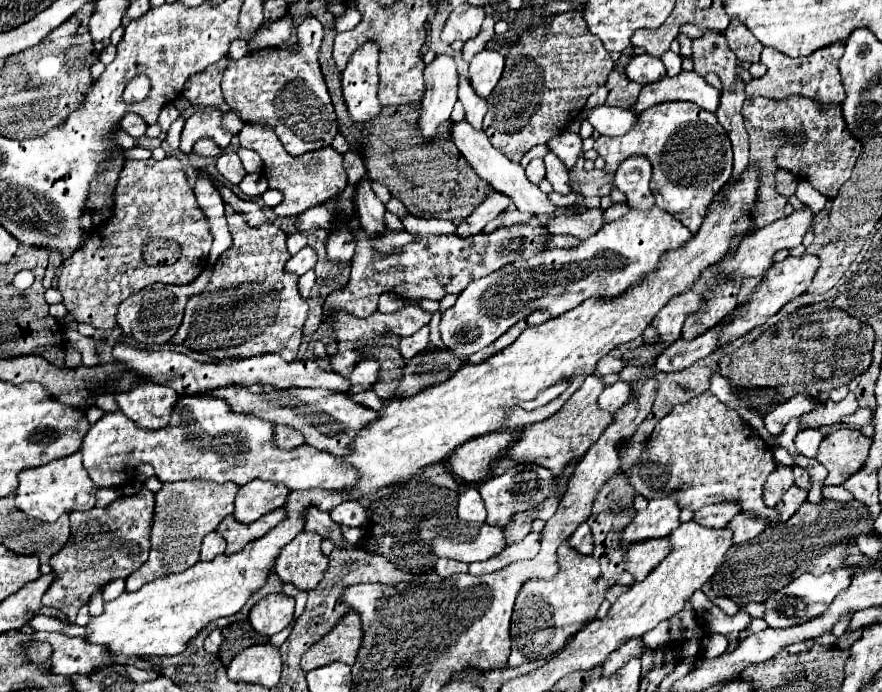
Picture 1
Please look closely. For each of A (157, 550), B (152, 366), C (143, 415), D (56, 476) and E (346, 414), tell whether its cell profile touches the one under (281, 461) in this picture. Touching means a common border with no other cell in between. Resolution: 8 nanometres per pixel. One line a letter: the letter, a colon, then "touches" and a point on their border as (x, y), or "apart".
A: touches (203, 480)
B: touches (193, 394)
C: touches (150, 429)
D: touches (87, 471)
E: touches (239, 413)

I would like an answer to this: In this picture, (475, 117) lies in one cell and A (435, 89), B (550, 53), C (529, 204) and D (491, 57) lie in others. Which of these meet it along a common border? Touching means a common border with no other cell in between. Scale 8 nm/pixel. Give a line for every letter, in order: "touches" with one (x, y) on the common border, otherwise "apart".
A: touches (458, 89)
B: touches (485, 114)
C: touches (472, 125)
D: touches (475, 91)

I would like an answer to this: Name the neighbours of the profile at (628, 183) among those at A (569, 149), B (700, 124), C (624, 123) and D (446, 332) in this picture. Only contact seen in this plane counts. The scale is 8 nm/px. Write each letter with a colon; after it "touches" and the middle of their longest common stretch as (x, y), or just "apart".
A: apart
B: touches (650, 177)
C: apart
D: touches (642, 209)

